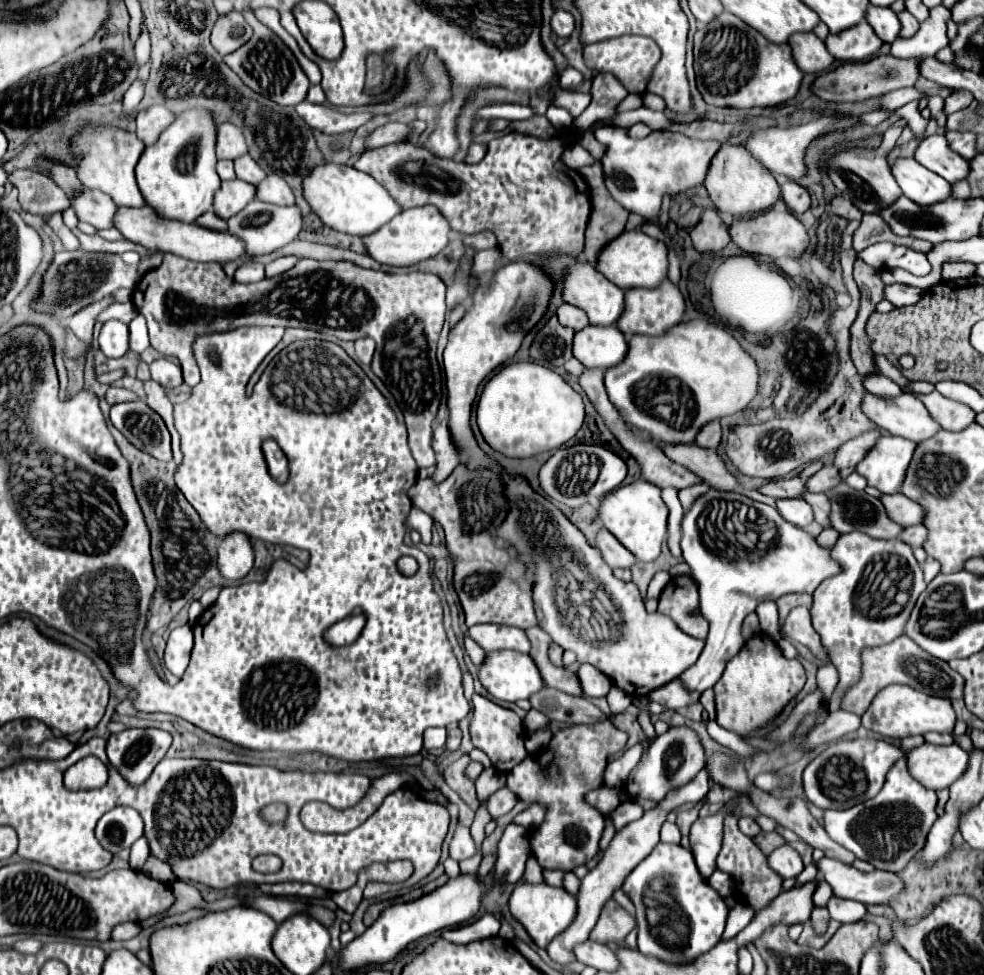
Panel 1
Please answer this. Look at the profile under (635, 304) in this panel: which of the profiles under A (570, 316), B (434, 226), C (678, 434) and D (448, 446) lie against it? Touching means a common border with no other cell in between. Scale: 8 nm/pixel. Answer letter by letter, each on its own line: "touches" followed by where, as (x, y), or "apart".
A: apart
B: apart
C: touches (654, 335)
D: apart

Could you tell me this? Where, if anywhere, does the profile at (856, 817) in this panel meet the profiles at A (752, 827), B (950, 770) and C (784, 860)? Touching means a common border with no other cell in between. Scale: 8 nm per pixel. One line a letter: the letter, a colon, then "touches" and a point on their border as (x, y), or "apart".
A: apart
B: touches (915, 779)
C: apart

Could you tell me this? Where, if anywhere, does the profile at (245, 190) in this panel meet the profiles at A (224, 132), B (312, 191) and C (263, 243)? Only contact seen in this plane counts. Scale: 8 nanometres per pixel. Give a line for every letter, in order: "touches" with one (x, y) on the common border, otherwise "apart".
A: apart
B: apart
C: touches (241, 209)

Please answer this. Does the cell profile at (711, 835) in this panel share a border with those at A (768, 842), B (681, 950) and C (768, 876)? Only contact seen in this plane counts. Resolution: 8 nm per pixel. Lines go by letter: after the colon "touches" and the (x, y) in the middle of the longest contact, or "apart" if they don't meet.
A: apart
B: touches (697, 866)
C: touches (722, 839)

